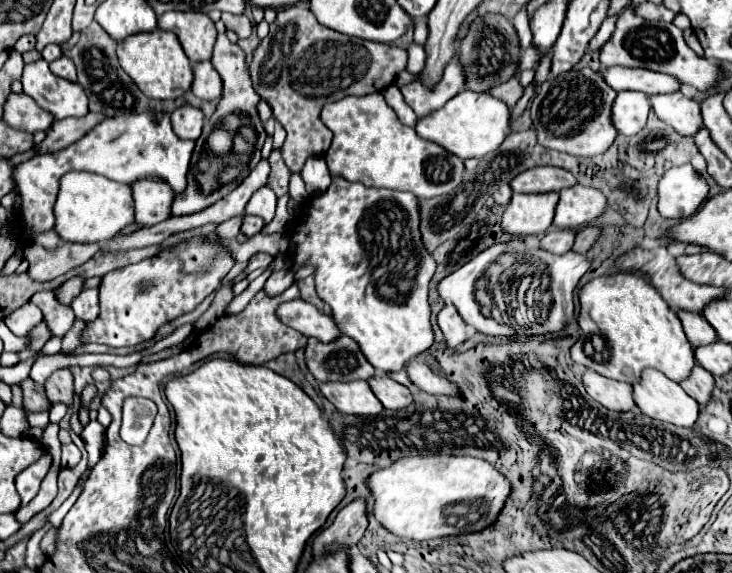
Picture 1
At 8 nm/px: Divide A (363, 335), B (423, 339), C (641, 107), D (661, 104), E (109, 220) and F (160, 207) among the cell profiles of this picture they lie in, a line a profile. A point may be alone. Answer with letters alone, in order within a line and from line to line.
A B
C
D
E
F

